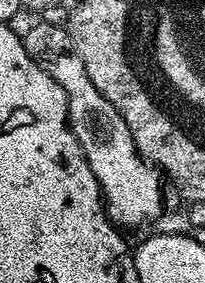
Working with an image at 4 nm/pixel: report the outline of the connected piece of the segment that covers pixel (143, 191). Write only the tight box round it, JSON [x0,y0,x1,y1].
[23,20,163,228]

